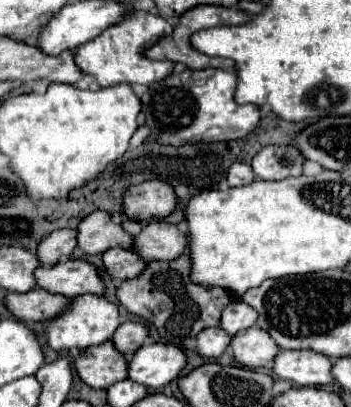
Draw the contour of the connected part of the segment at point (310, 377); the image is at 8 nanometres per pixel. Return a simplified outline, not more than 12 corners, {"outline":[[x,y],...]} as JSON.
{"outline":[[279,351],[273,373],[301,387],[333,381],[331,359]]}

